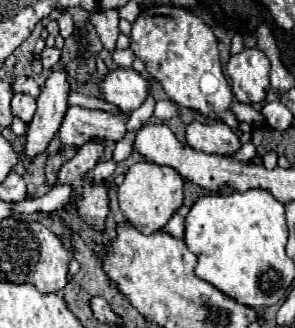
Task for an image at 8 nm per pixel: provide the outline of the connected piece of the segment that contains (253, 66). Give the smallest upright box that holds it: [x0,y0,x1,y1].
[227,48,269,104]

